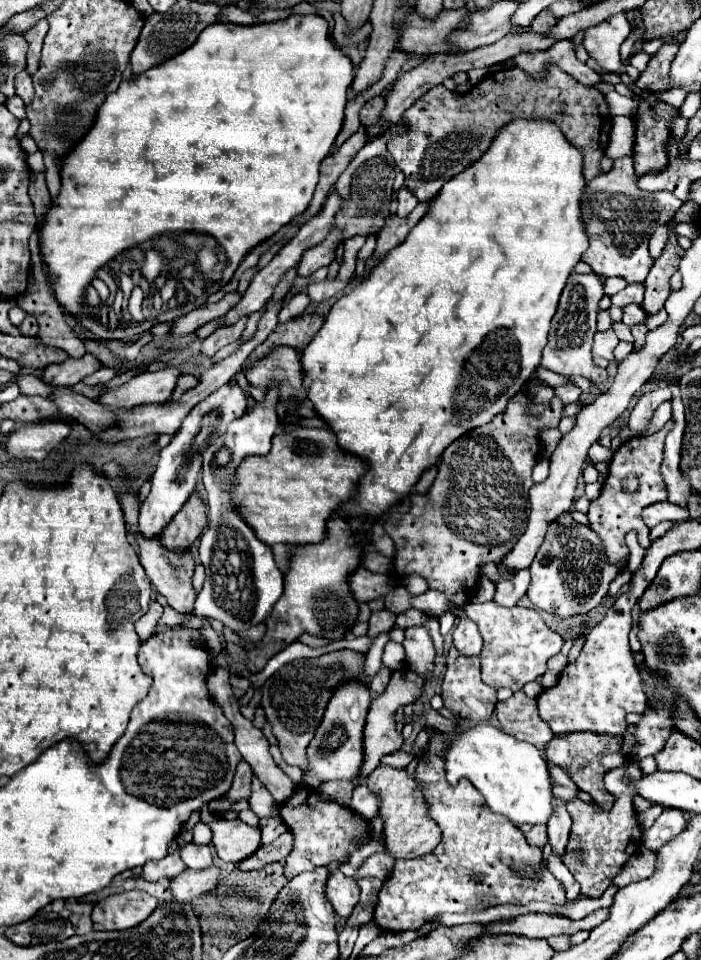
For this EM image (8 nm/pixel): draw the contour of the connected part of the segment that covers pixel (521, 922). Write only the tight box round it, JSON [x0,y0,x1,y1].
[496,908,608,938]

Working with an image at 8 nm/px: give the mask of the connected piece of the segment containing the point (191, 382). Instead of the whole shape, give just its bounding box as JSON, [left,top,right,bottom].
[168,374,198,402]

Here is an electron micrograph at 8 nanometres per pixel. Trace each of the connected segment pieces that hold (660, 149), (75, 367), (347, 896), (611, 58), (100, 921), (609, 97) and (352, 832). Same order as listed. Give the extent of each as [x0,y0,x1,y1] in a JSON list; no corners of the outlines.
[[634,104,676,176],[42,354,100,386],[324,870,360,920],[584,14,632,72],[92,890,158,930],[606,90,638,116],[280,786,372,880]]

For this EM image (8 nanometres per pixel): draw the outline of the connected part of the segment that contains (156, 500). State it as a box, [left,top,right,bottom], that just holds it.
[140,386,246,536]

